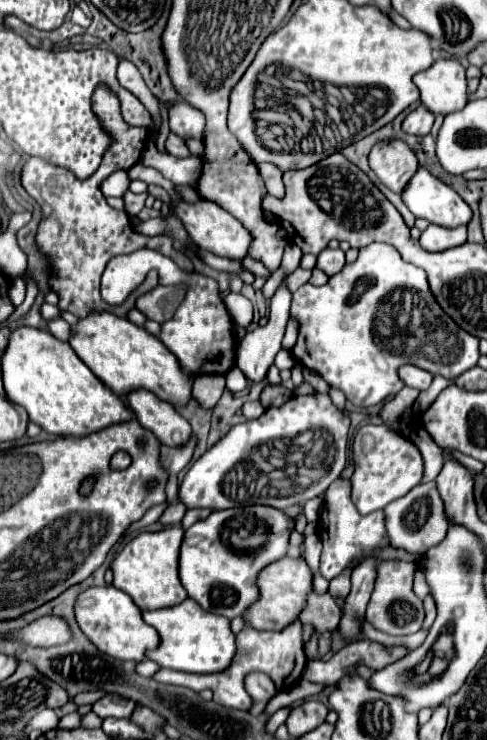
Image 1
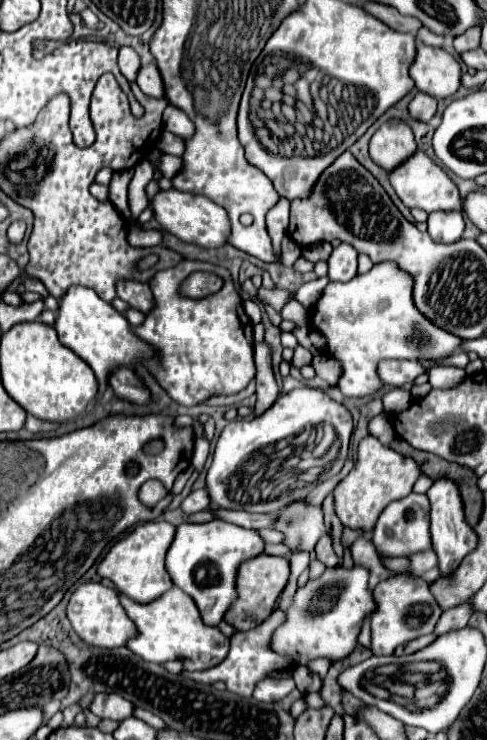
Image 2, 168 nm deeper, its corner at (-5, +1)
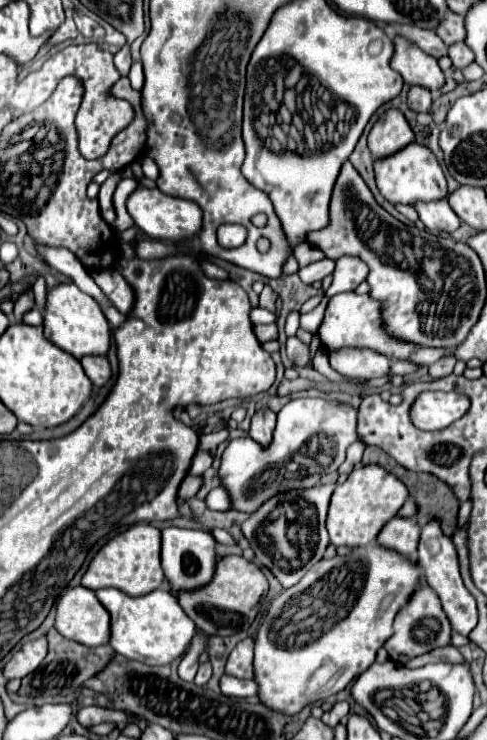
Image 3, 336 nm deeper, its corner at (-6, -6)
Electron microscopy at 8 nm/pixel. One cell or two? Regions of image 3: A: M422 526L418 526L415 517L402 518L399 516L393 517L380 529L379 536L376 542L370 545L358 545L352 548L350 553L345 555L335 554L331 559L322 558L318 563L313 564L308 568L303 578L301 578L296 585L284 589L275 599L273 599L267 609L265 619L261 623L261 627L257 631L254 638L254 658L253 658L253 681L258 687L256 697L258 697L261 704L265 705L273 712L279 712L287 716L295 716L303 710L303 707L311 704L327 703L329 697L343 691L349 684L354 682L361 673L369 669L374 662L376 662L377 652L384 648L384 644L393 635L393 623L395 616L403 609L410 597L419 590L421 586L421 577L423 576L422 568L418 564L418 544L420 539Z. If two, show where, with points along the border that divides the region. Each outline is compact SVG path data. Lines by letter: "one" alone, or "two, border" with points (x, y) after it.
A: two, border (376, 542), (396, 550), (416, 558)

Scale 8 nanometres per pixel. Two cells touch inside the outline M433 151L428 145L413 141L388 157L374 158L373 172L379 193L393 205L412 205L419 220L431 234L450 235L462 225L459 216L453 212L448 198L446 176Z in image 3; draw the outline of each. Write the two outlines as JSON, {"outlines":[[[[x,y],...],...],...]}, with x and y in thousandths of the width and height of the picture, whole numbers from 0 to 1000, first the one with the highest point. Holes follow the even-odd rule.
{"outlines":[[[[848,191],[797,212],[768,214],[766,232],[778,261],[807,277],[850,277],[920,268],[916,238],[879,196]]],[[[918,268],[854,274],[846,280],[885,316],[924,318],[949,304],[947,296],[930,286]]]]}

